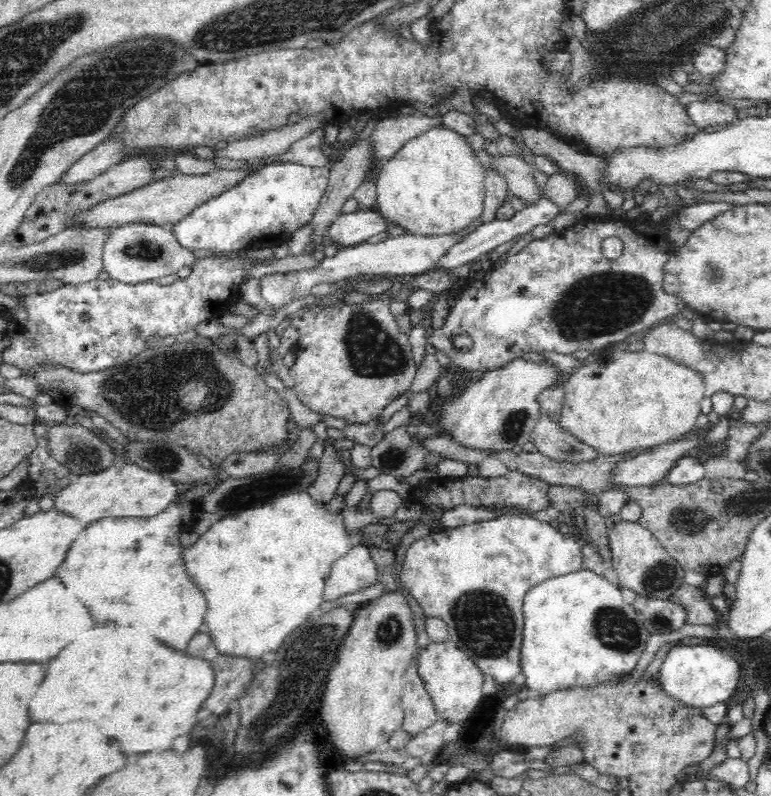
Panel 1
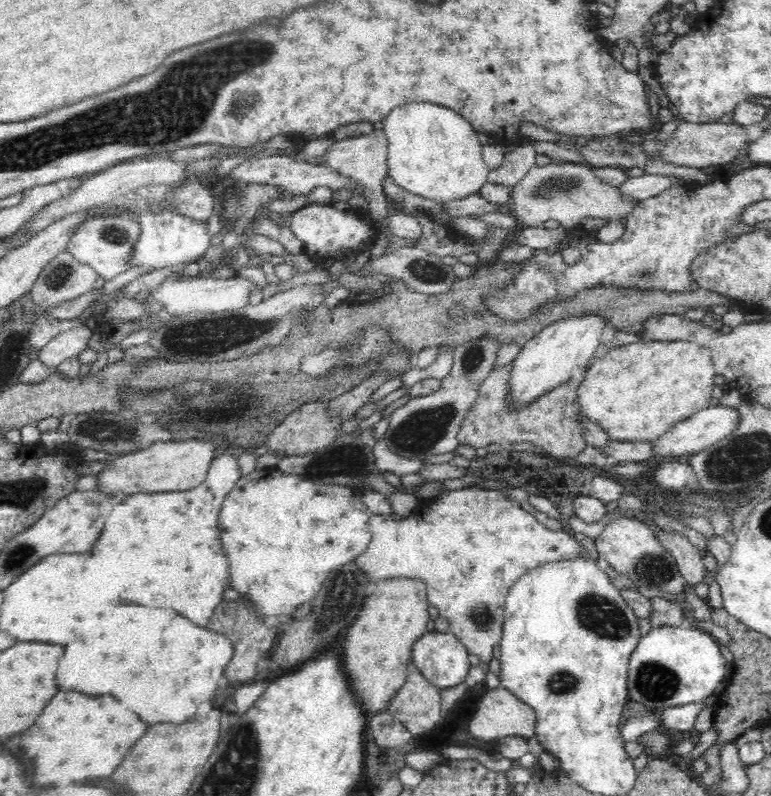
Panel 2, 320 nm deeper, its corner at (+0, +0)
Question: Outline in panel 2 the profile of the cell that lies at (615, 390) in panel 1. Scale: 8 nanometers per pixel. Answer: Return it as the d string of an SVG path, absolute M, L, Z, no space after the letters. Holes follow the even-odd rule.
M641 341L610 349L600 361L590 365L585 379L579 384L577 404L581 414L600 425L610 440L652 442L675 424L710 406L714 377L715 366L706 347L688 341Z

